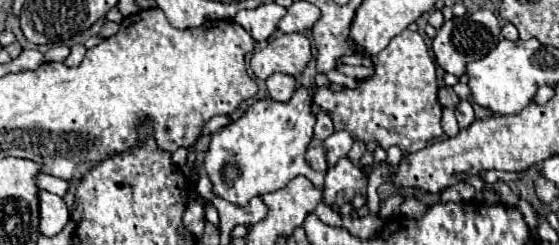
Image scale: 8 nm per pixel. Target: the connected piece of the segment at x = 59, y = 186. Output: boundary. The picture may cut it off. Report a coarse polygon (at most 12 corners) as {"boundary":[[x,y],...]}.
{"boundary":[[36,175],[40,189],[62,195],[68,185],[54,175]]}

